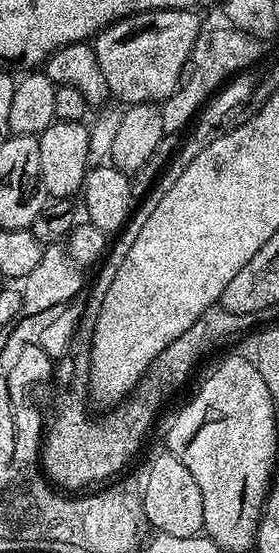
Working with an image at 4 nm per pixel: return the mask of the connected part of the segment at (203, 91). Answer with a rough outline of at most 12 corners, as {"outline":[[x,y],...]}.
{"outline":[[232,25],[202,30],[181,83],[160,104],[176,136],[237,72],[262,40]]}

